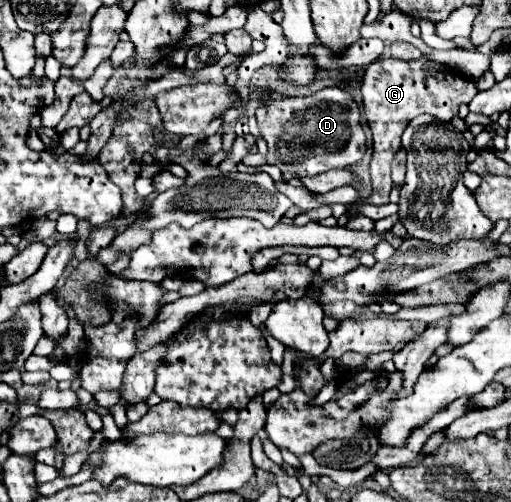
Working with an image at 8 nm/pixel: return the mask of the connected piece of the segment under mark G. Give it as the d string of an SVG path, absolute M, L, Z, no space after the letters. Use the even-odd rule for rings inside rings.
M381 60L381 62L377 62L377 70L367 70L363 76L363 82L361 82L363 114L373 132L371 182L375 183L373 184L374 192L370 197L360 199L352 205L349 220L359 213L357 208L365 204L389 204L389 192L393 186L389 164L391 164L395 152L401 148L403 130L415 116L431 114L437 120L449 124L453 120L453 116L459 112L459 106L469 104L471 98L477 94L477 84L471 78L463 76L461 72L455 72L453 68L447 68L443 64L429 60L429 70L407 70L407 68L415 68L411 64L415 64L415 62Z

